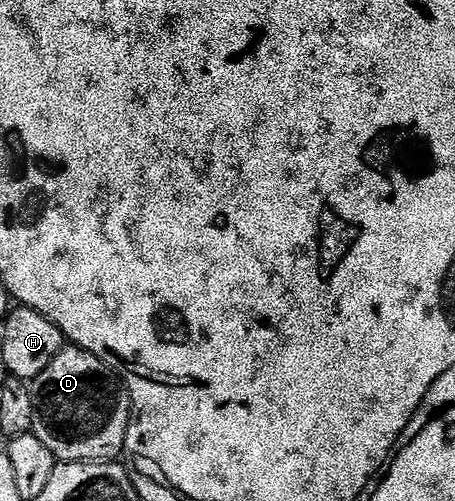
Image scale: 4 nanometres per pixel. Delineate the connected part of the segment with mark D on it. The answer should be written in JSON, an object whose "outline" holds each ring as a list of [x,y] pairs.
{"outline":[[[65,345],[58,356],[46,364],[46,372],[31,379],[30,389],[36,405],[34,433],[46,448],[50,448],[50,452],[54,452],[57,463],[102,462],[119,459],[124,454],[128,422],[132,419],[132,397],[124,386],[124,379],[98,356],[80,346]]]}

